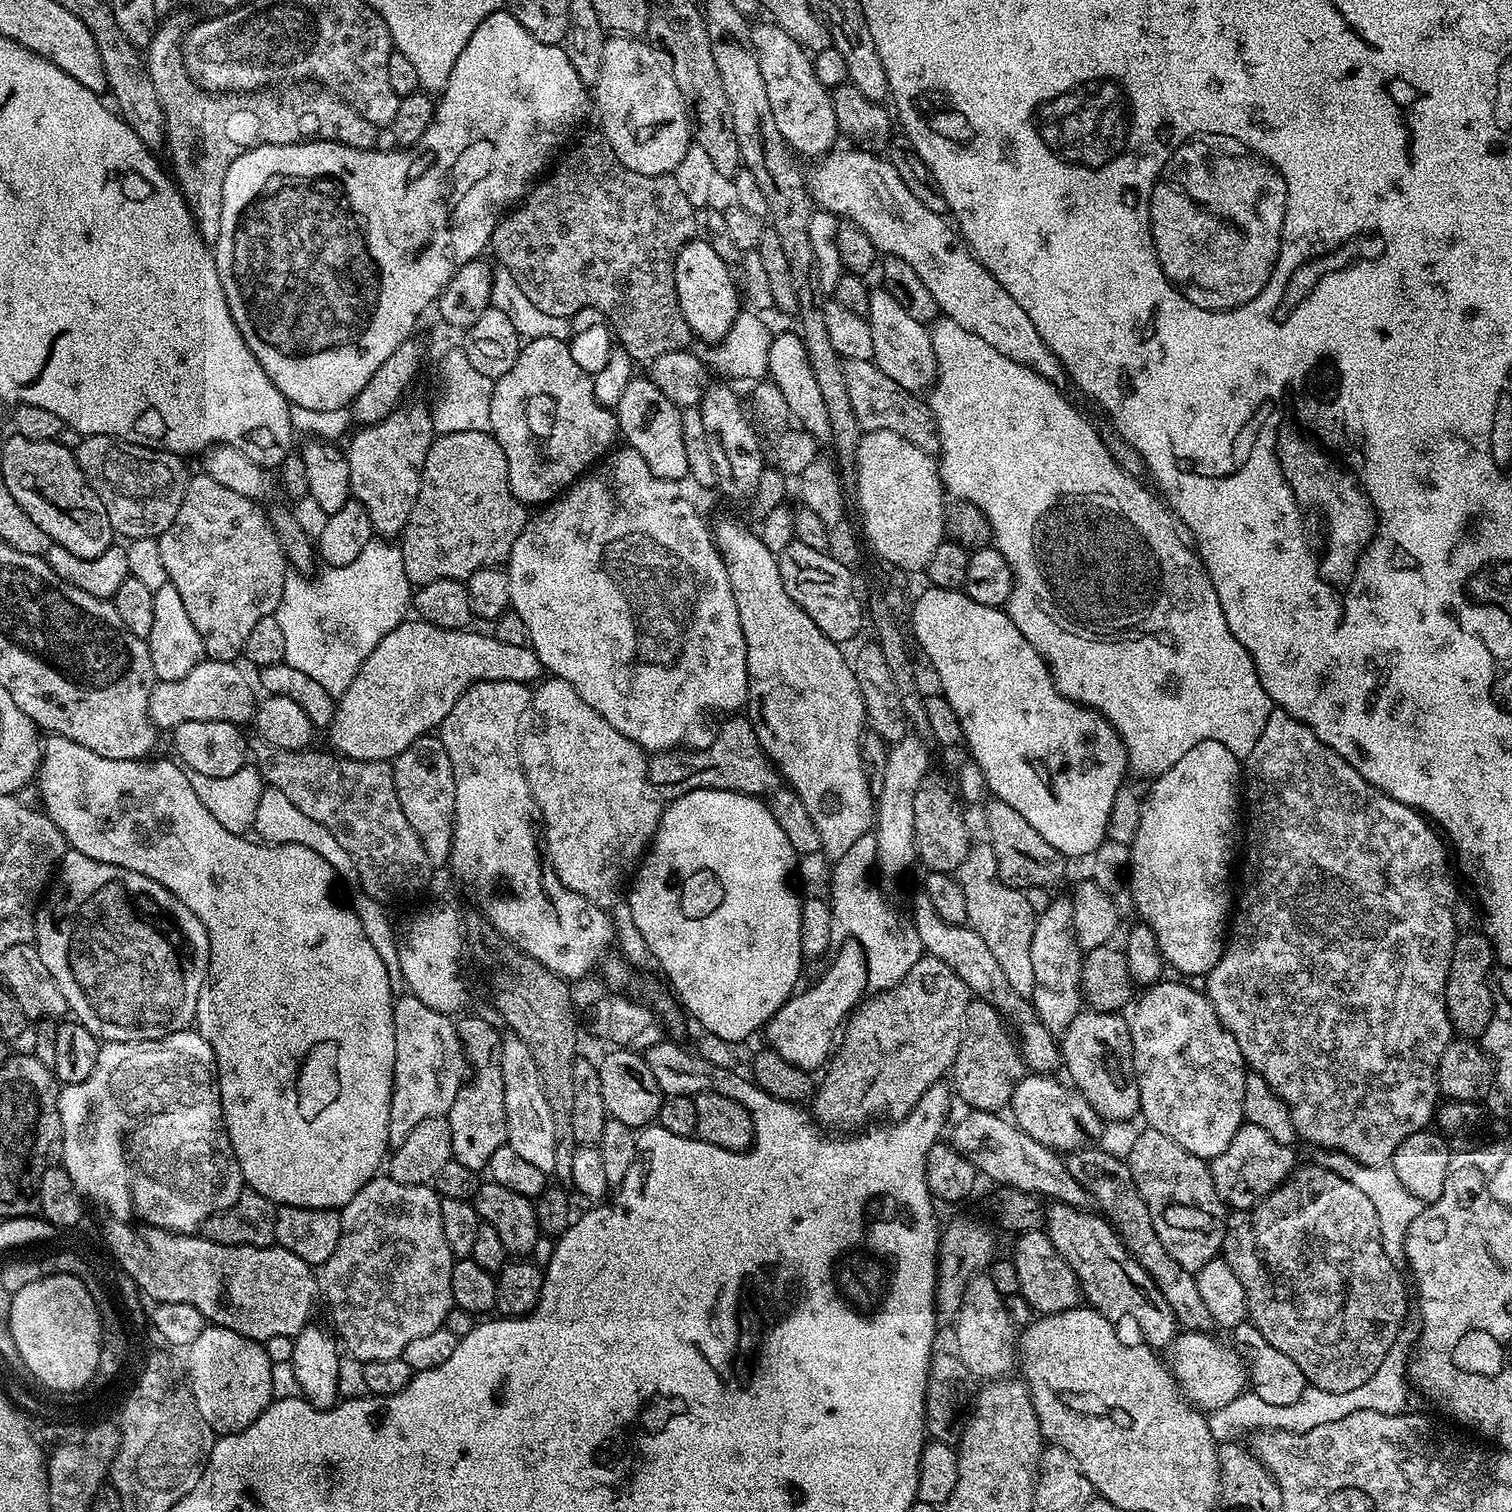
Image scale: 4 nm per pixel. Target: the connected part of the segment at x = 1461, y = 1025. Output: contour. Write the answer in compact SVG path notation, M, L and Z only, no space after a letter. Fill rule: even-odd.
M1461 931L1454 942L1450 958L1450 974L1446 978L1446 1010L1452 1023L1452 1031L1457 1037L1475 1041L1483 1037L1486 1026L1496 1009L1496 996L1487 984L1488 975L1494 965L1494 949L1491 940L1483 931Z

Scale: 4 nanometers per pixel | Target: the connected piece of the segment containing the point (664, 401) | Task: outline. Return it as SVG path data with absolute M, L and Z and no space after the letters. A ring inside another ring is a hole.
M633 378L614 411L623 443L642 454L646 466L650 466L650 474L677 482L688 476L686 449L682 443L681 409L670 398L666 398L662 390L658 390L651 378Z

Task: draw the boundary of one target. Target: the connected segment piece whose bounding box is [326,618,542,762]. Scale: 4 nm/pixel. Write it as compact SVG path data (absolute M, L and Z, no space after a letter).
M408 618L394 630L379 637L367 653L369 656L365 655L361 659L354 682L350 682L335 705L332 722L326 729L329 742L337 749L332 748L341 757L391 762L410 746L410 742L439 729L450 710L454 710L454 702L458 702L458 698L471 684L486 680L505 680L531 685L541 679L540 659L532 647L506 646L506 642L498 642L495 635L483 636L480 632L472 631L439 628L419 618Z

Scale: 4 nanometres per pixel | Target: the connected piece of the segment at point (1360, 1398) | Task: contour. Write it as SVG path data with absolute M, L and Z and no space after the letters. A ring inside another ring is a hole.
M1405 1323L1400 1329L1394 1346L1382 1358L1382 1366L1358 1390L1350 1390L1346 1394L1334 1394L1330 1390L1318 1390L1308 1386L1298 1398L1298 1402L1290 1402L1290 1406L1270 1406L1270 1402L1262 1402L1255 1392L1248 1390L1237 1398L1231 1405L1230 1413L1236 1419L1240 1428L1252 1428L1251 1430L1275 1430L1278 1432L1309 1432L1314 1426L1326 1426L1326 1422L1338 1422L1338 1418L1346 1418L1346 1414L1354 1414L1358 1410L1374 1410L1378 1414L1401 1415L1408 1404L1408 1388L1410 1389L1410 1377L1408 1365L1414 1352L1414 1345L1418 1340L1418 1328L1415 1323Z

